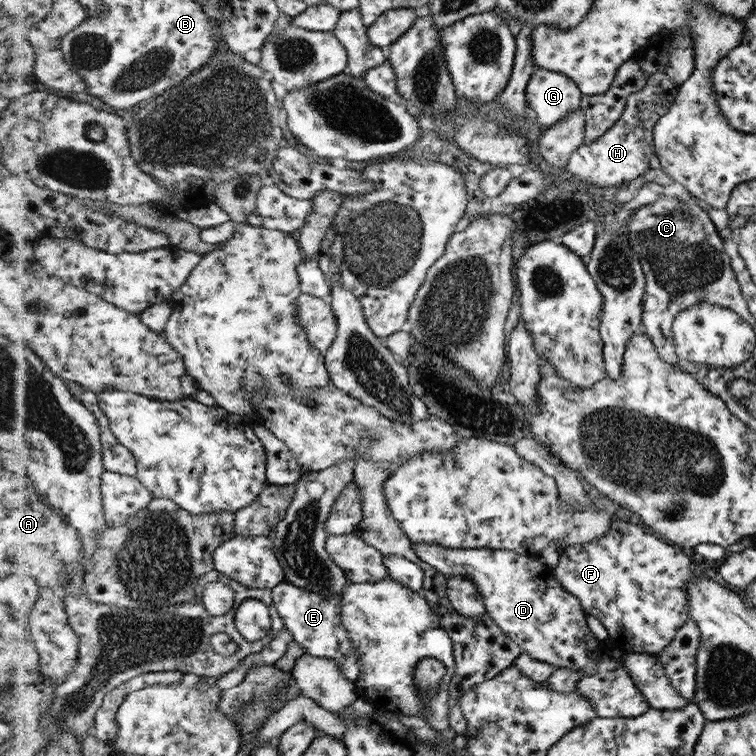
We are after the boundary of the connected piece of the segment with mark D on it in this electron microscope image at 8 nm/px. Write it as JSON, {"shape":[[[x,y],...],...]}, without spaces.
{"shape":[[[414,543],[412,547],[426,564],[438,572],[472,579],[479,587],[489,617],[533,659],[554,665],[556,669],[570,667],[582,671],[585,676],[575,690],[593,704],[598,717],[634,718],[651,709],[646,695],[635,685],[630,670],[623,662],[611,657],[612,645],[598,640],[590,632],[583,604],[562,585],[546,563],[513,550],[451,549],[428,543]]]}

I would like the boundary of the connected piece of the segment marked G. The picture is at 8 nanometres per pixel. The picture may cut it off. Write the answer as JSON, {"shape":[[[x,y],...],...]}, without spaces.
{"shape":[[[545,68],[535,69],[525,93],[542,132],[580,107],[582,96],[571,78]]]}

